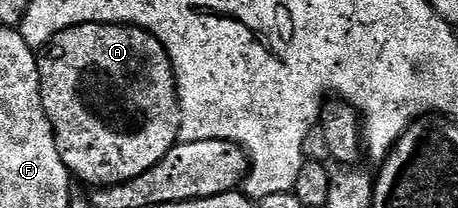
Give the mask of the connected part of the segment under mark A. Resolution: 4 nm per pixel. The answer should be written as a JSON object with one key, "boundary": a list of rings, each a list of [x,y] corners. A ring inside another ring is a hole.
{"boundary":[[[82,24],[81,26],[73,26],[69,30],[54,36],[51,43],[42,49],[38,61],[41,100],[44,103],[45,114],[48,115],[49,122],[52,123],[57,150],[60,151],[65,166],[76,181],[84,180],[85,183],[91,184],[90,186],[129,182],[129,178],[137,178],[137,174],[145,174],[145,170],[157,166],[157,162],[161,162],[161,158],[165,158],[165,154],[169,154],[169,150],[180,143],[181,110],[179,109],[179,91],[175,85],[175,71],[165,46],[152,32],[137,28],[133,24]]]}

